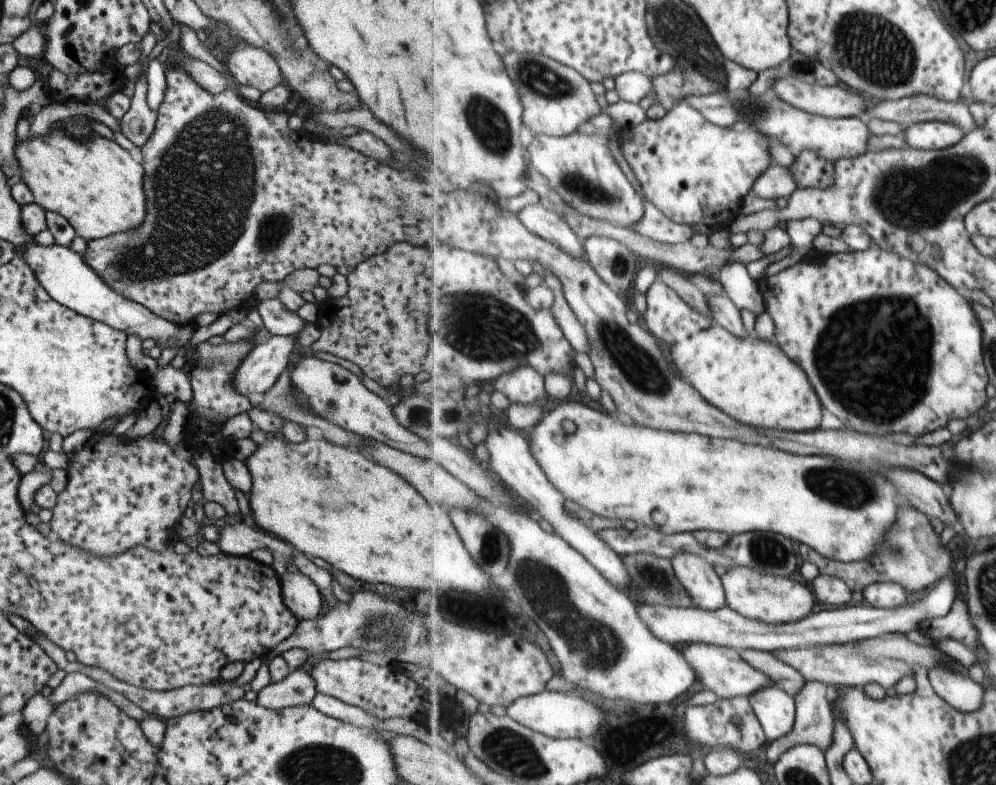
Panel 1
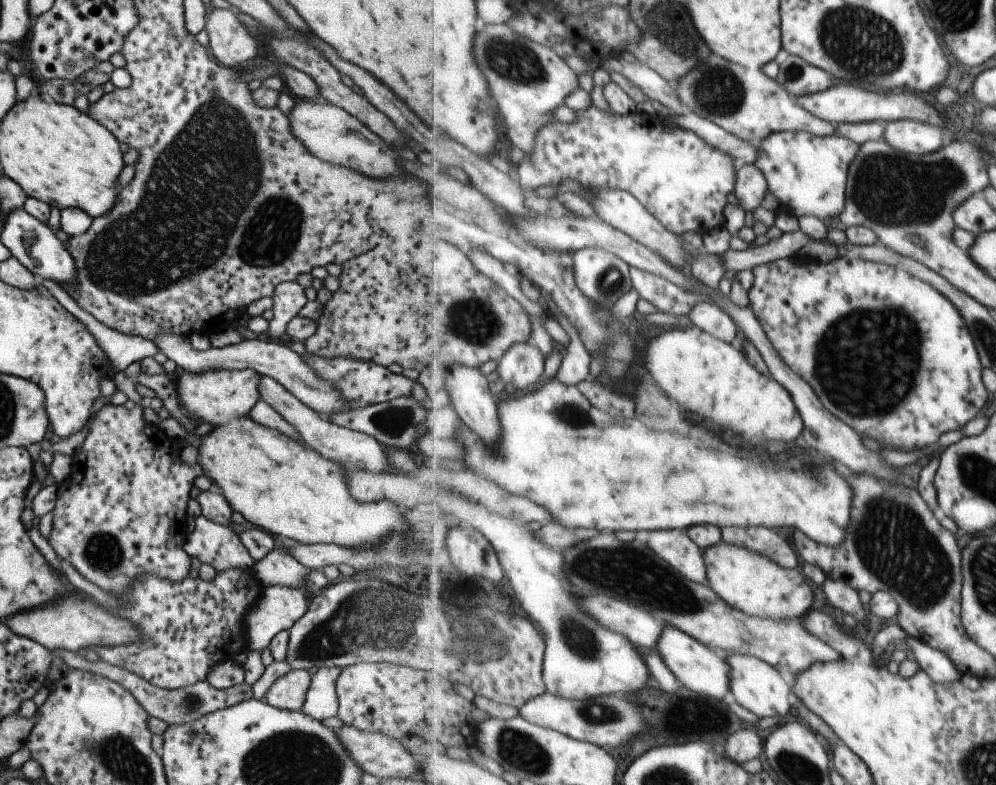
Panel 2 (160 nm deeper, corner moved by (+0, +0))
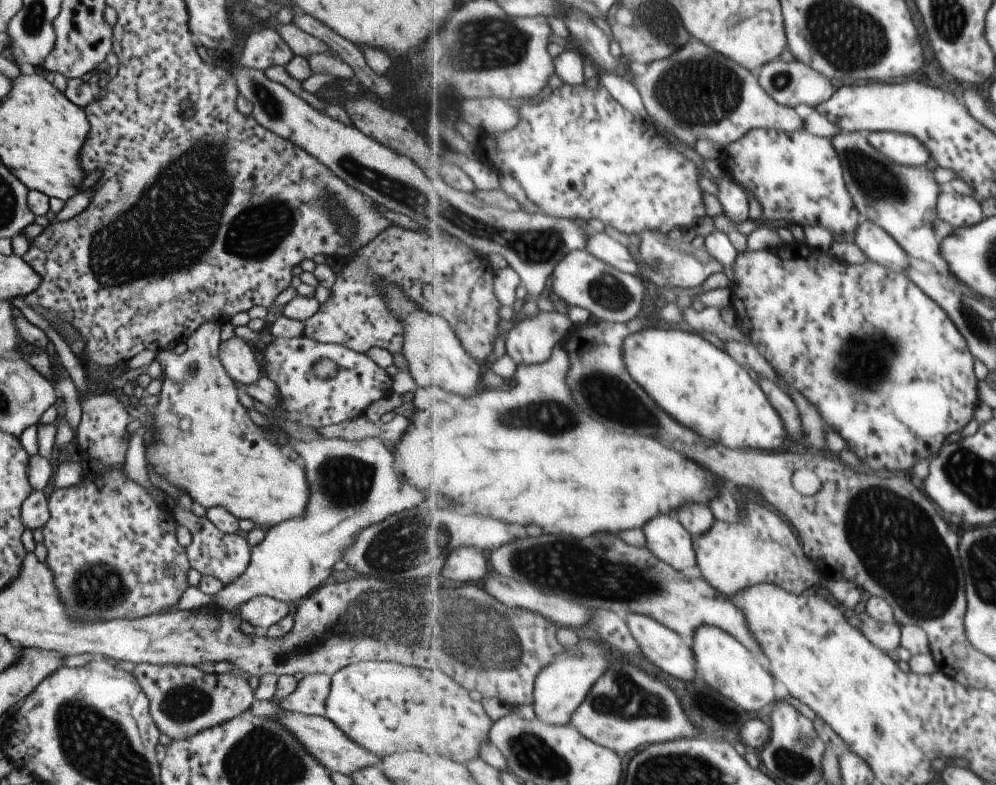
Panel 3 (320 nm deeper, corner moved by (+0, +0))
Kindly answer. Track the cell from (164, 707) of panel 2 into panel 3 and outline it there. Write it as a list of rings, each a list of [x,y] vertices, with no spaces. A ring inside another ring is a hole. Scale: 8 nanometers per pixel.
[[[137,663],[130,672],[147,697],[149,712],[157,730],[171,740],[186,739],[195,733],[222,725],[225,721],[247,710],[253,698],[253,691],[247,681],[239,675],[205,673],[189,665],[165,665],[158,667],[149,663]]]

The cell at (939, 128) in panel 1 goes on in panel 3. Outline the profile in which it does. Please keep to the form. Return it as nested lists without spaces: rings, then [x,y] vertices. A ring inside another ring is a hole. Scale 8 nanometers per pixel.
[[[883,131],[872,132],[867,137],[881,154],[897,164],[910,167],[932,165],[932,156],[928,147],[915,136],[897,131]]]

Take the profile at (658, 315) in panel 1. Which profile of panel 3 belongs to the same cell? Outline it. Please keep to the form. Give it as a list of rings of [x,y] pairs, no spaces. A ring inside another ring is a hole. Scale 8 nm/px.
[[[595,233],[588,238],[585,252],[597,257],[604,263],[617,267],[620,271],[629,275],[641,276],[641,269],[638,266],[631,252],[621,242],[613,240],[605,233]]]

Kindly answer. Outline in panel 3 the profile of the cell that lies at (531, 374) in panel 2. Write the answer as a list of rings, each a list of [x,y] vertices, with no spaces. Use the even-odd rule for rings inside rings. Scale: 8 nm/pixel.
[[[540,310],[537,314],[523,317],[508,331],[505,342],[506,353],[518,364],[537,364],[547,362],[557,344],[565,340],[567,334],[575,326],[568,314],[561,314],[559,310],[546,312]]]

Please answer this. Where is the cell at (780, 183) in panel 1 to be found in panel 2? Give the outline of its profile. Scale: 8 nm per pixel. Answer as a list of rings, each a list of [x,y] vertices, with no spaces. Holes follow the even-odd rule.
[[[754,164],[745,165],[738,170],[738,181],[733,193],[746,213],[751,214],[760,207],[767,192],[767,179]]]

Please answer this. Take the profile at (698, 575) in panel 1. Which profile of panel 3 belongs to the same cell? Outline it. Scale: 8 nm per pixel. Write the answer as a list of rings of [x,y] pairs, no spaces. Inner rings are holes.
[[[661,514],[645,526],[647,542],[653,554],[675,570],[697,572],[698,562],[692,534],[677,518]]]

